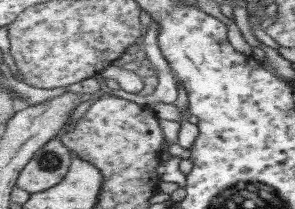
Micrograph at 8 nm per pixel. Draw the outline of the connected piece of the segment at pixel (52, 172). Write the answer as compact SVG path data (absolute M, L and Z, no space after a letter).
M60 138L48 141L21 170L16 181L27 193L45 192L61 182L70 170L71 150Z

